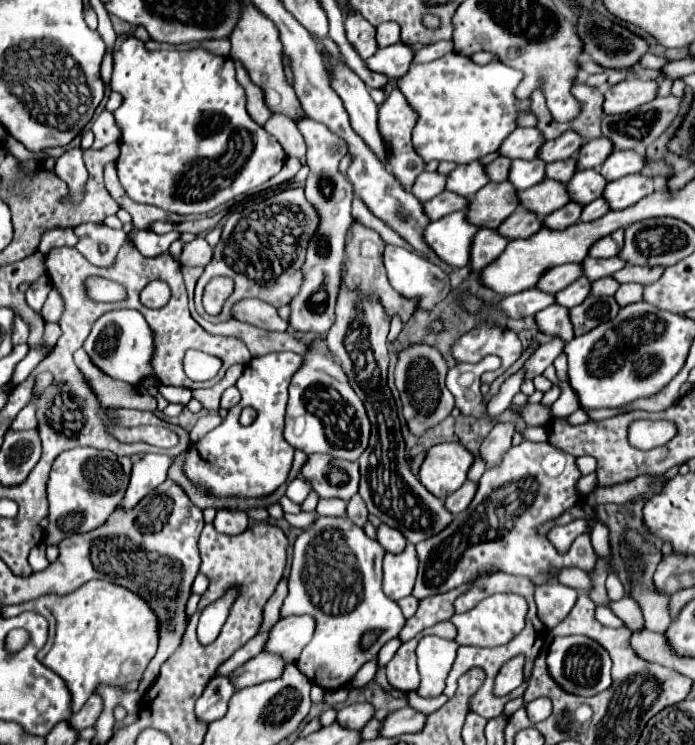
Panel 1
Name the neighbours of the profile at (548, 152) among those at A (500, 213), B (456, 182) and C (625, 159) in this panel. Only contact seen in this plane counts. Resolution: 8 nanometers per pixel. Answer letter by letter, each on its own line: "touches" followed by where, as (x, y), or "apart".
A: apart
B: apart
C: apart

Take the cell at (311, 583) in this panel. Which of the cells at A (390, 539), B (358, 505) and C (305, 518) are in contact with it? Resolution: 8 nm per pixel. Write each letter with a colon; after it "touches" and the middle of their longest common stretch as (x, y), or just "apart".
A: touches (380, 546)
B: touches (353, 522)
C: touches (311, 523)

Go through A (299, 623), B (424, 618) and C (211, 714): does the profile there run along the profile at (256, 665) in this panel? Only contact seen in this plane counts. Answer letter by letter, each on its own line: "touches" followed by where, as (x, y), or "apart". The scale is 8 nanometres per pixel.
A: touches (274, 656)
B: apart
C: touches (231, 683)

